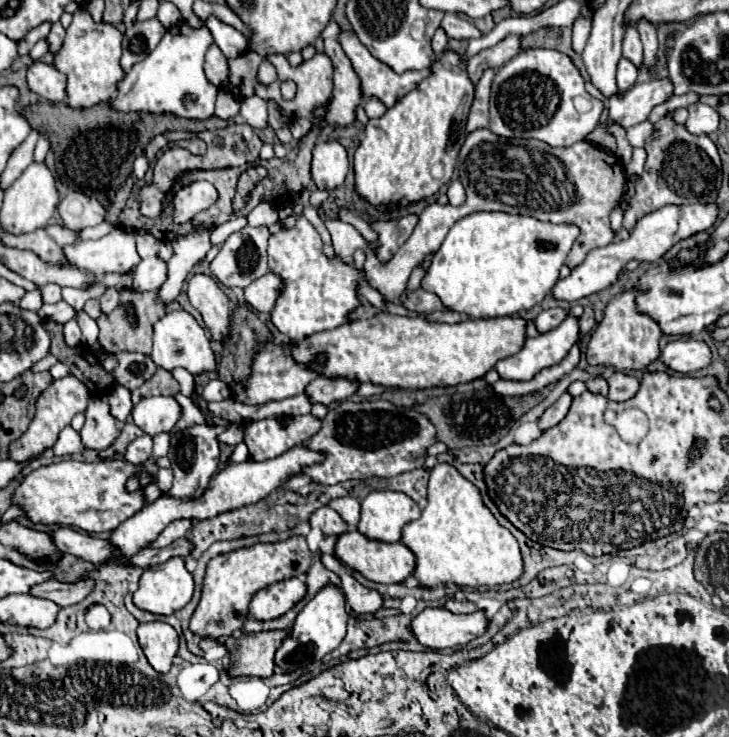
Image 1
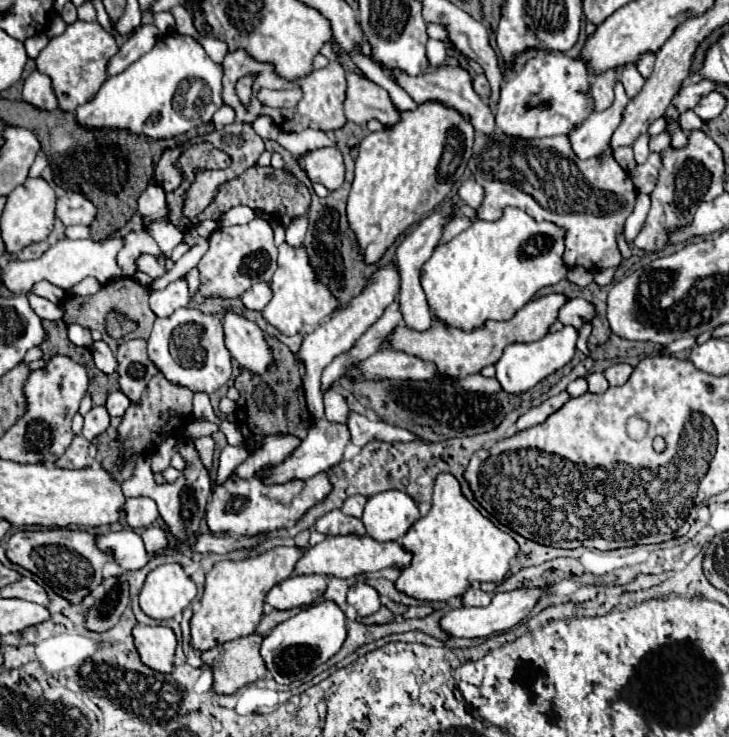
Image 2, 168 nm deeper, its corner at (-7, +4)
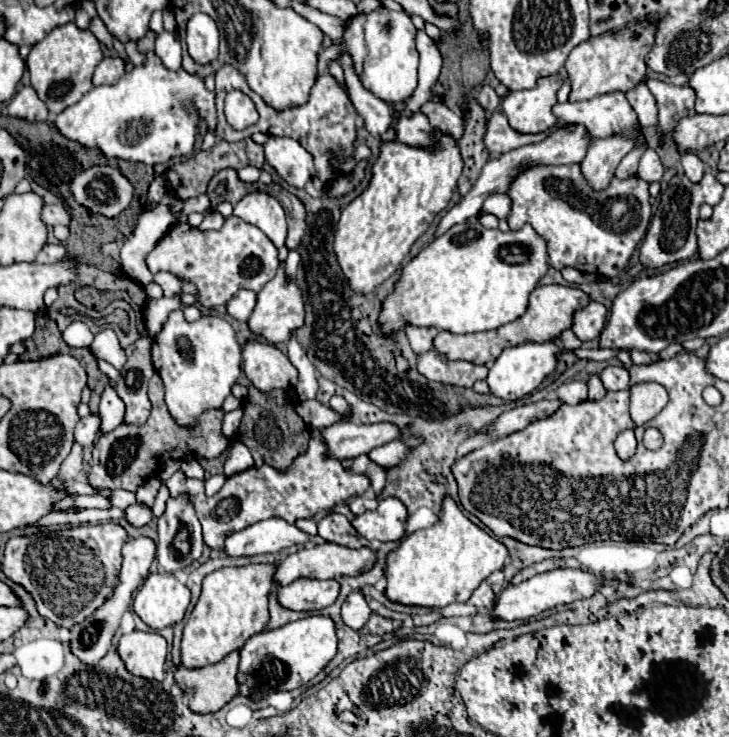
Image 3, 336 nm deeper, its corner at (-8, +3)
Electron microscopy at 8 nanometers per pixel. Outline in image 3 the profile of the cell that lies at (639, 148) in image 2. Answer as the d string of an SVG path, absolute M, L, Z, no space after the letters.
M650 148L644 152L644 156L640 158L640 168L638 168L638 176L642 176L648 182L660 182L662 180L662 162L658 158L658 154Z

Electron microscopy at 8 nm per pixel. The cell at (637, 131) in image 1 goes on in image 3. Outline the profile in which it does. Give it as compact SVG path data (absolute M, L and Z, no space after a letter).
M694 152L682 154L682 168L684 168L684 174L692 182L700 182L702 176L704 176L704 164L702 164L702 160Z

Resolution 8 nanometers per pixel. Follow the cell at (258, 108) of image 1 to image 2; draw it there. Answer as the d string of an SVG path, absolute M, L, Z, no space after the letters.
M259 115L255 121L253 121L253 129L257 131L259 137L263 139L277 139L279 135L279 127L273 123L271 117L267 115Z

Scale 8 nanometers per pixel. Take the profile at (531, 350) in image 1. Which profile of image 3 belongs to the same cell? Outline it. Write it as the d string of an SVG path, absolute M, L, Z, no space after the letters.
M526 342L520 346L504 348L502 354L496 358L494 366L488 370L488 376L486 376L490 392L502 400L520 400L520 398L528 396L534 388L538 388L538 384L548 374L554 372L558 352L560 352L560 348L554 342L544 342L544 344Z

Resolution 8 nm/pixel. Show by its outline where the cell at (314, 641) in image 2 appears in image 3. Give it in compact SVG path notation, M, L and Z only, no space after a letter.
M308 616L276 630L254 634L240 648L240 664L236 682L242 696L258 702L274 690L296 690L310 682L336 656L336 626L328 616Z

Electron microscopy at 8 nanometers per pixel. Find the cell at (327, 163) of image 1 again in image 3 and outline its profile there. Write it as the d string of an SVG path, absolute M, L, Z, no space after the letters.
M270 136L264 144L264 156L266 162L294 188L304 188L314 176L312 156L296 140Z

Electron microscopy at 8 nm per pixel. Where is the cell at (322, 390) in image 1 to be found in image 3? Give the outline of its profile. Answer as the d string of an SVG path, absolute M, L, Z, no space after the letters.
M430 350L422 356L418 356L418 370L428 378L436 382L446 382L446 384L456 384L470 388L476 380L484 380L488 368L478 366L466 360L448 360L444 354Z

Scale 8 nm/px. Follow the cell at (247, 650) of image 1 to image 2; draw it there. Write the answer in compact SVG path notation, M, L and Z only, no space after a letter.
M251 633L201 655L201 659L213 669L213 689L217 693L235 693L239 687L265 677L267 667L259 653L261 643L263 635Z

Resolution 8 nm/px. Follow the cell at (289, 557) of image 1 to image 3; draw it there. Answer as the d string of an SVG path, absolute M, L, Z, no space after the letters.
M248 564L242 568L220 568L212 574L208 574L202 582L202 594L198 604L194 606L186 626L184 626L184 634L182 634L182 646L180 646L180 664L184 668L202 668L208 664L216 664L220 662L224 656L228 656L230 652L242 648L242 644L262 632L268 624L268 594L270 588L276 586L274 580L274 566L272 564Z

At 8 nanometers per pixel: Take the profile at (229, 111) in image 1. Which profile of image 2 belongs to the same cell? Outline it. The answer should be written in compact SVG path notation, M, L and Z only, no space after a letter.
M229 105L219 107L219 109L215 111L215 115L213 115L213 123L215 123L217 127L229 125L229 123L233 123L233 121L235 121L235 111L233 111Z

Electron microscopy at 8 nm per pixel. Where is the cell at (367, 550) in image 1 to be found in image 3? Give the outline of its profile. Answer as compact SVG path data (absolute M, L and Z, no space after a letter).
M326 542L322 546L302 548L302 550L290 554L290 556L286 556L276 566L274 582L278 586L286 586L286 584L292 584L298 578L320 578L320 580L326 580L326 578L340 578L340 576L358 576L358 574L370 570L374 566L374 560L376 560L376 554L370 548L352 550L352 548L342 548L340 544Z

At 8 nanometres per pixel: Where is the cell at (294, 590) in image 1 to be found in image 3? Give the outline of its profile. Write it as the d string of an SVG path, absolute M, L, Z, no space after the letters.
M300 578L294 584L282 586L278 590L278 602L290 610L314 612L334 604L338 592L340 592L340 584L336 580Z

